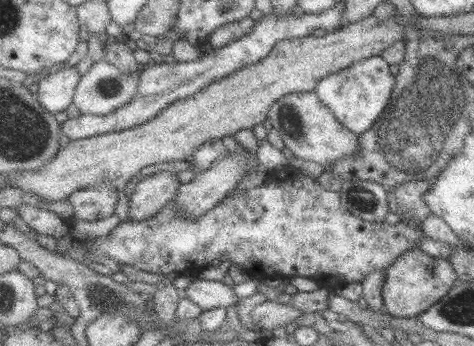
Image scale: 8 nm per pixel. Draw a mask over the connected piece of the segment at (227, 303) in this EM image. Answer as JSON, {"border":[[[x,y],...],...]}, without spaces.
{"border":[[[197,277],[191,280],[186,288],[186,297],[197,304],[202,310],[209,310],[215,307],[230,307],[238,303],[241,298],[236,291],[220,280],[213,281]]]}

